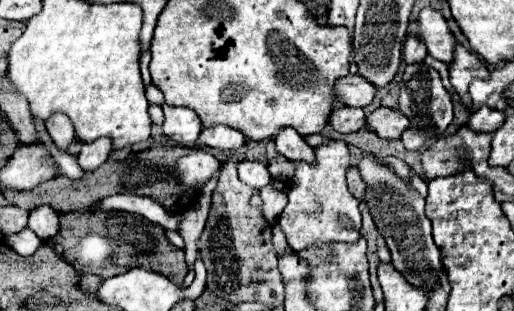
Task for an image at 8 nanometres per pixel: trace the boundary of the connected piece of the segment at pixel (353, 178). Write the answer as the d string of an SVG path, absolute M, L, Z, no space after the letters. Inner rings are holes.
M354 166L348 168L346 178L348 178L348 188L350 188L350 192L352 192L358 200L362 200L362 194L364 194L364 190L366 190L366 184L362 182L362 178L360 178L360 174L358 174L358 170L356 170Z

